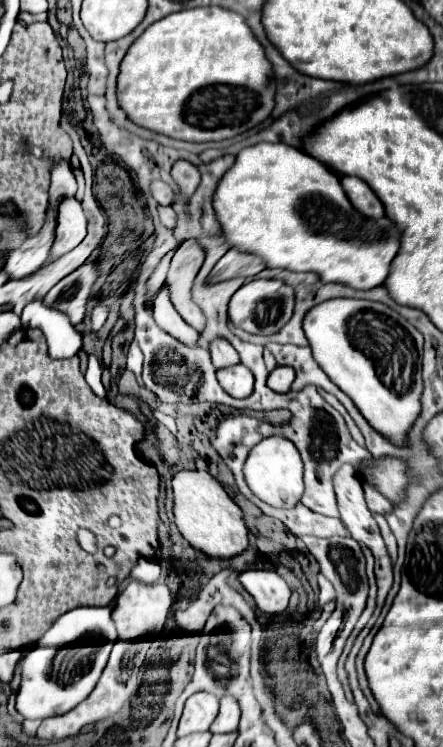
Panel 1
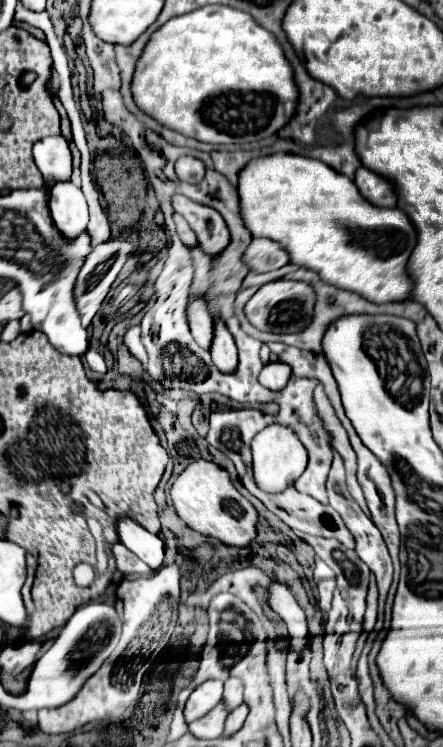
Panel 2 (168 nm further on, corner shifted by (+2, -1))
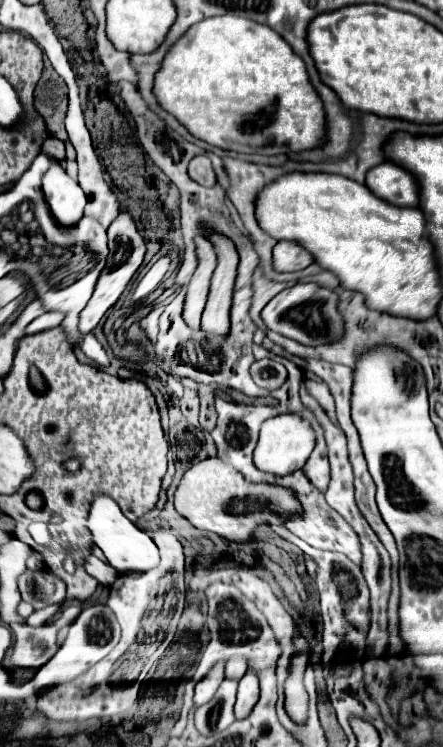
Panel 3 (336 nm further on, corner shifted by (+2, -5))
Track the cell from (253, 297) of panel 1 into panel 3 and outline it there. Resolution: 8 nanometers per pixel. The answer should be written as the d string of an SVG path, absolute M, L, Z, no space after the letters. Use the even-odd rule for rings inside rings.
M298 282L292 288L282 290L280 294L276 294L264 308L262 308L262 320L264 324L286 336L292 338L300 344L306 346L318 346L318 344L326 344L326 342L334 342L342 336L342 318L336 310L338 304L338 296L334 292L330 292L328 288L322 288L318 284L302 284Z

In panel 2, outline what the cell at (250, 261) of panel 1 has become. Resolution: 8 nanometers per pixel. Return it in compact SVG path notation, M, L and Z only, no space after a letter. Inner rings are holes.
M254 238L250 242L250 248L246 250L244 260L246 264L250 264L250 270L256 270L256 272L278 270L290 262L288 252L280 244L268 238Z

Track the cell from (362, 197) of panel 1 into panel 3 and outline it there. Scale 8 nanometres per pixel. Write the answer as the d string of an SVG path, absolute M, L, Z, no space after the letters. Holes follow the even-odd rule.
M382 162L378 168L372 168L366 174L366 186L374 196L388 204L418 206L418 186L414 176L392 162Z

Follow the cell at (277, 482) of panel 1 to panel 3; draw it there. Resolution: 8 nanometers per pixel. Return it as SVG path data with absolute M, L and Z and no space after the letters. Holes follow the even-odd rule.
M280 414L280 416L268 418L262 424L260 440L258 440L258 446L254 450L254 464L262 472L270 472L274 476L286 476L286 474L300 470L306 464L310 452L314 450L314 444L316 444L314 432L308 424L304 424L294 414Z

